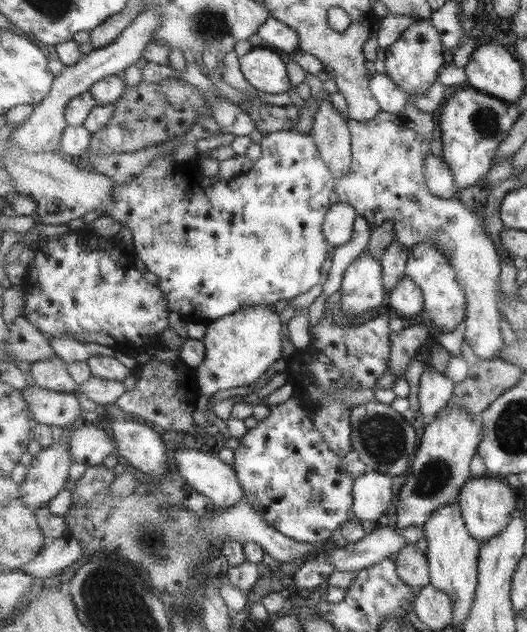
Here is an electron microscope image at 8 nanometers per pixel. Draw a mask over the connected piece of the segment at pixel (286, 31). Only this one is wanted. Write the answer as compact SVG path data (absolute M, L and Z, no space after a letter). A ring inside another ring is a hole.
M269 18L258 28L258 36L266 46L283 50L287 54L294 54L301 48L299 45L299 33L287 26L283 21Z

